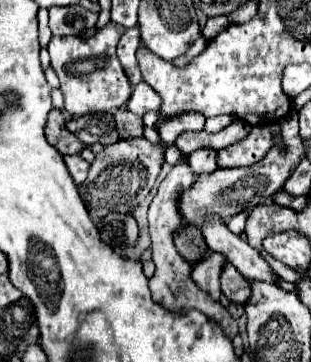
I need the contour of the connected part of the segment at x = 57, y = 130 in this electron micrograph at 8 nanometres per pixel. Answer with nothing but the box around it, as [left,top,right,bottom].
[46,109,84,155]

